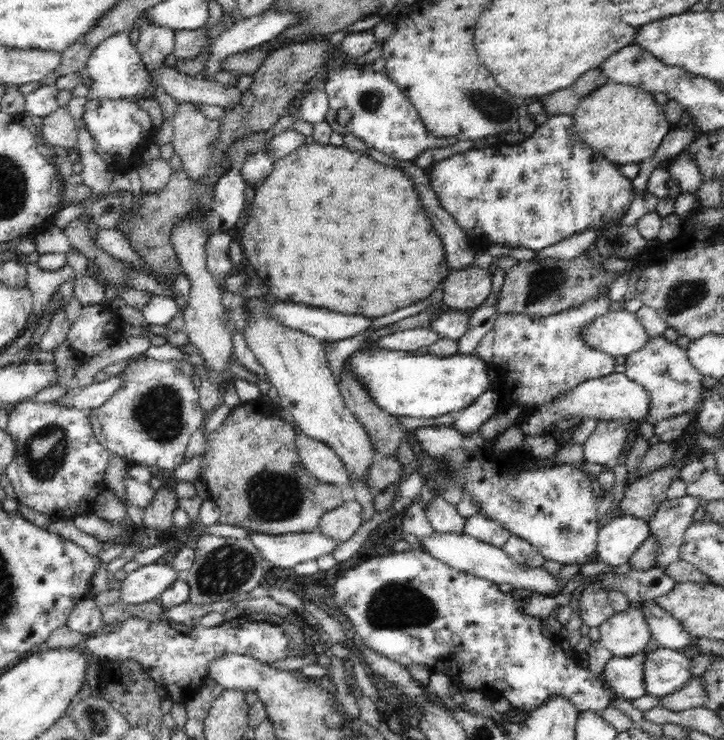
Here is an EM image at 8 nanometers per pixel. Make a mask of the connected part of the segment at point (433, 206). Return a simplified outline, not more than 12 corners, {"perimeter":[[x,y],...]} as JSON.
{"perimeter":[[400,160],[440,234],[450,271],[466,270],[472,240],[442,208],[427,170]]}

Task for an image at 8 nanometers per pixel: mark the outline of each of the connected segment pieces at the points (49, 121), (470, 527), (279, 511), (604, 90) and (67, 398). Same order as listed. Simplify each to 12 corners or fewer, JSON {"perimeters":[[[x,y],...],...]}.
{"perimeters":[[[67,108],[42,120],[46,145],[77,148],[79,128]],[[482,513],[465,519],[463,534],[500,549],[511,532]],[[262,398],[209,434],[198,478],[220,523],[309,533],[345,501]],[[611,81],[572,118],[619,165],[654,156],[672,130],[652,94]],[[120,373],[70,389],[57,404],[86,411],[120,388]]]}

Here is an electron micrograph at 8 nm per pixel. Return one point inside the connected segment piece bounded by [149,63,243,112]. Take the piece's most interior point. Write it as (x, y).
(183, 88)

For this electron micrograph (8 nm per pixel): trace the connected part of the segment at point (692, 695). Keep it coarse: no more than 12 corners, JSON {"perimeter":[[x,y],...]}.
{"perimeter":[[702,675],[678,692],[660,697],[662,707],[680,712],[708,700]]}

